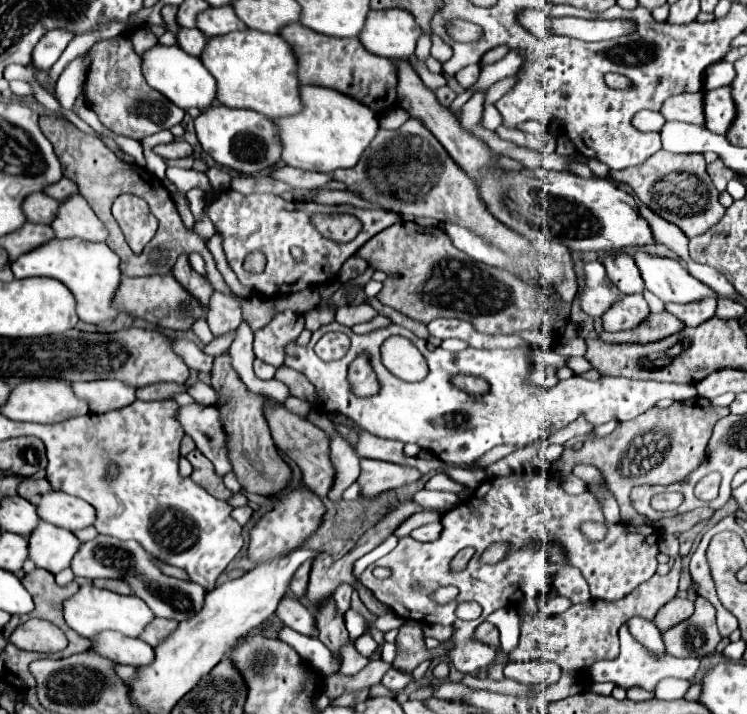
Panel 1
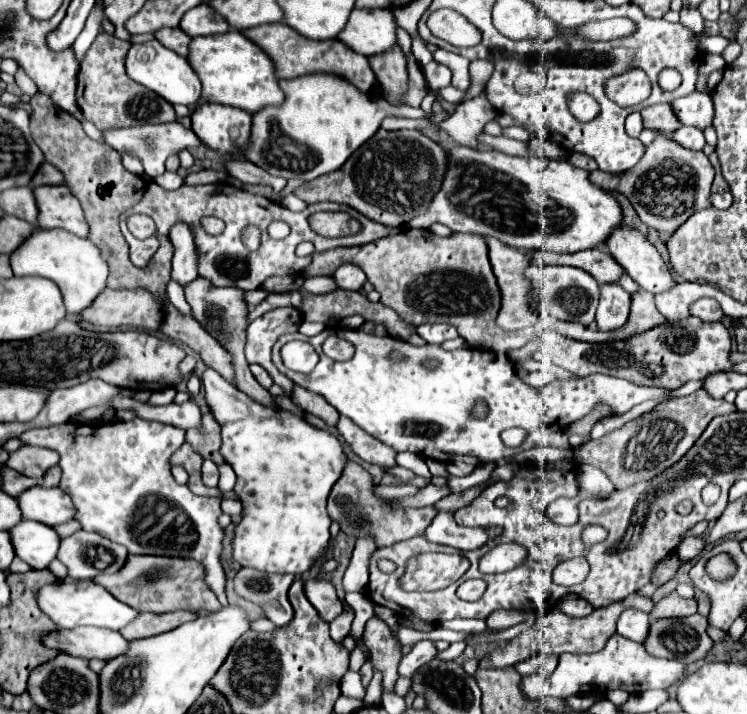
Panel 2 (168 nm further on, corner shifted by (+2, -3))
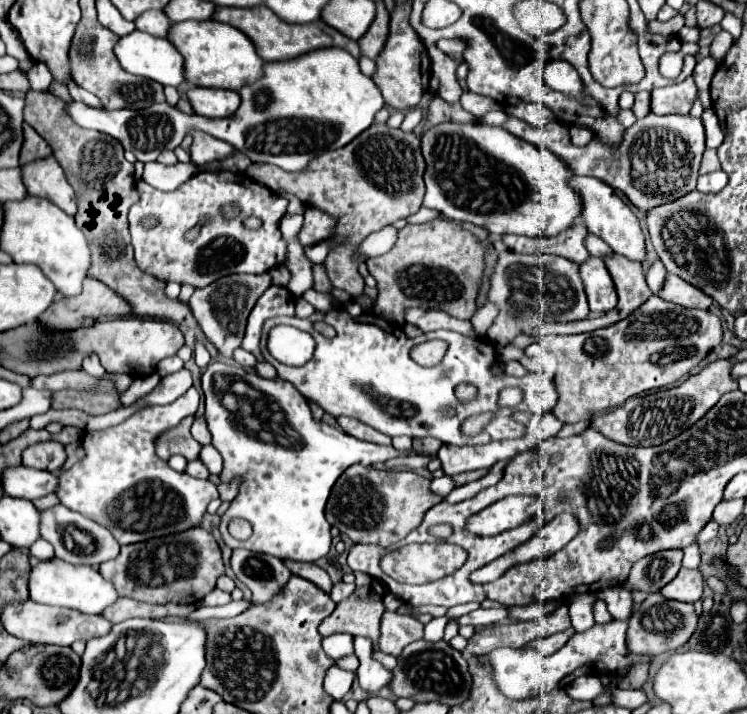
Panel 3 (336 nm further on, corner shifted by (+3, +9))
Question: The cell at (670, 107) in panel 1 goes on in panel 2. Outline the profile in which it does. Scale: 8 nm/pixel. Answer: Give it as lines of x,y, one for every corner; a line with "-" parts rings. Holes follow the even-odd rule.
656,104
656,106
642,108
640,114
642,114
644,128
656,132
674,132
676,128
680,128
680,122
676,120
670,104

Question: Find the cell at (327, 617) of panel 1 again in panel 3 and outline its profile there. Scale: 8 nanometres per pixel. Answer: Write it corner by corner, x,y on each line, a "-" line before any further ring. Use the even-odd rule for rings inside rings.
285,562
287,568
291,568
293,574
313,582
317,588
321,588
325,594
331,594
331,588
333,588
333,582
327,574
327,570
319,568
317,564
291,564
291,562

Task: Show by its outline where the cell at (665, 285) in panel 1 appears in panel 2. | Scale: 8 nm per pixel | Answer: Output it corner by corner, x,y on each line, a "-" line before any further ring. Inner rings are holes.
618,224
612,234
608,236
606,248
610,252
610,256
626,270
626,274
644,290
652,292
652,294
660,294
668,288
672,288
676,282
672,278
672,272
668,270
668,266
664,264
664,260
660,258
658,250
652,246
652,242
646,240
646,236
642,236
636,228
630,228
626,224

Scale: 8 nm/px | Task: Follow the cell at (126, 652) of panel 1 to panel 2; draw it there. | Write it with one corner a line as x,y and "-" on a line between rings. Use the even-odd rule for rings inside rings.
84,626
52,632
52,636
44,636
44,646
60,648
60,652
78,658
110,660
128,650
128,640
124,640
120,632
108,628

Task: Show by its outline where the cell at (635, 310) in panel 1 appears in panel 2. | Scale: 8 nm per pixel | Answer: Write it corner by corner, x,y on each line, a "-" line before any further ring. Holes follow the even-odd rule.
618,284
600,286
600,304
596,310
596,322
602,332
616,330
626,324
630,308
630,294

